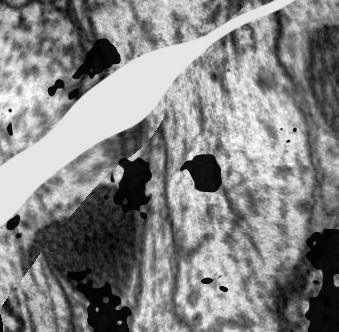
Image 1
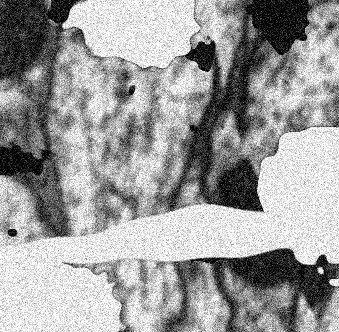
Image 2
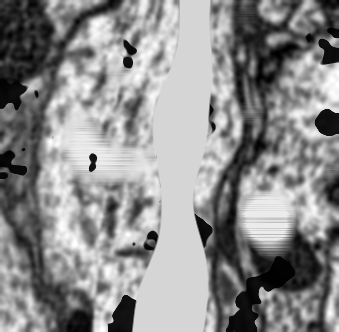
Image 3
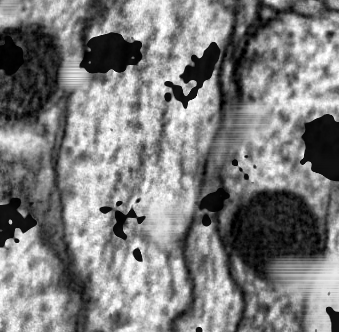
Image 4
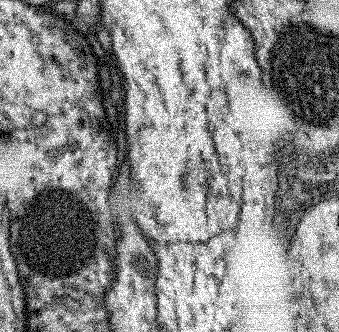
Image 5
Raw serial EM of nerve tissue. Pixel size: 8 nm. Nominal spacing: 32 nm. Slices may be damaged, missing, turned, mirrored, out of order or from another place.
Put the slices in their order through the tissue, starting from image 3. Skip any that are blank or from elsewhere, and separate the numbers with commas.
3, 5, 2, 4, 1

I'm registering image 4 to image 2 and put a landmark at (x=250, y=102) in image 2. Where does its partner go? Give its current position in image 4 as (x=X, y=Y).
(x=248, y=100)

